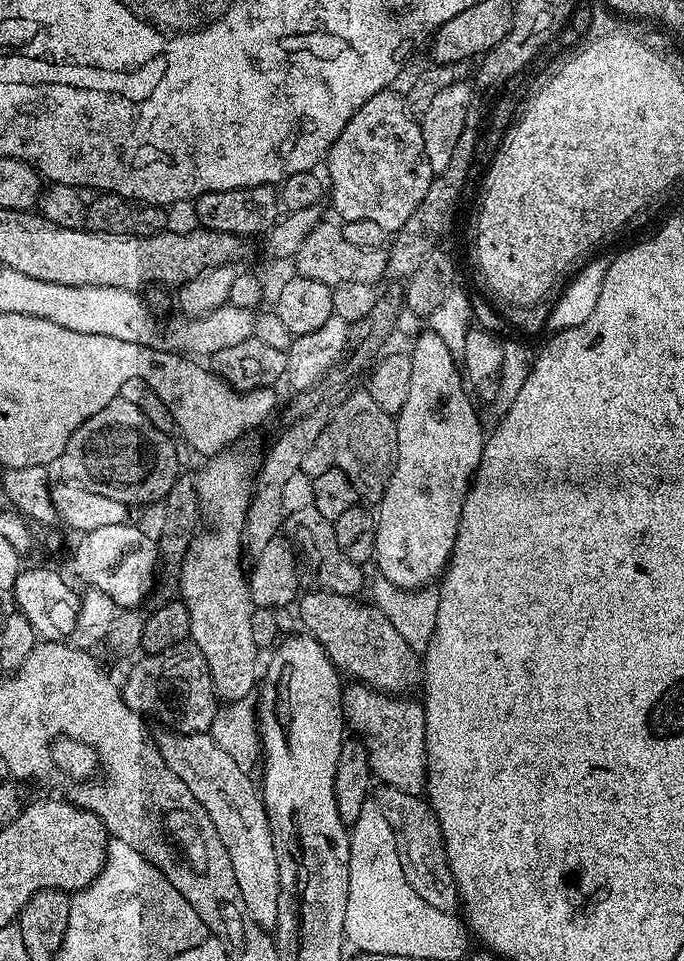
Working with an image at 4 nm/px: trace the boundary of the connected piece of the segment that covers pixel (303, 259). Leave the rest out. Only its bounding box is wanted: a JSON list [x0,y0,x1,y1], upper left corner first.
[294,223,387,286]

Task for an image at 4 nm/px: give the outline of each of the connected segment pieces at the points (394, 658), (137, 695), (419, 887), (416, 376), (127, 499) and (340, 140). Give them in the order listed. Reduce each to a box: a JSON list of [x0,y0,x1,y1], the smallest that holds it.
[[298,591,421,694],[122,642,218,733],[375,786,461,914],[374,330,486,589],[58,396,181,506],[326,90,434,234]]

